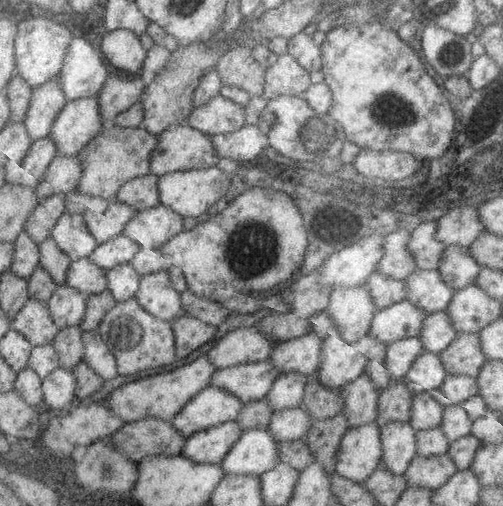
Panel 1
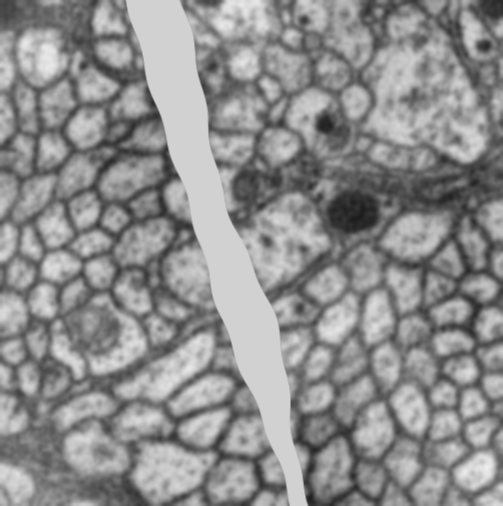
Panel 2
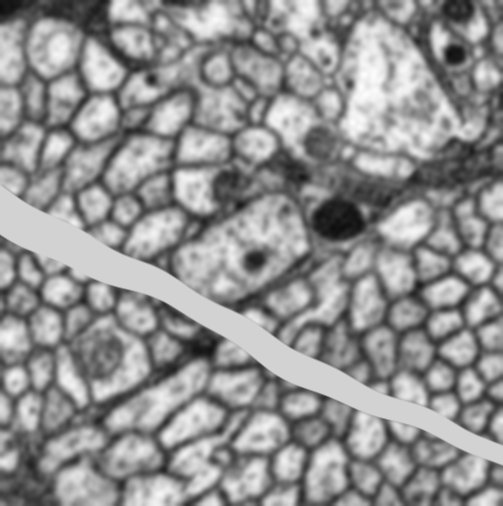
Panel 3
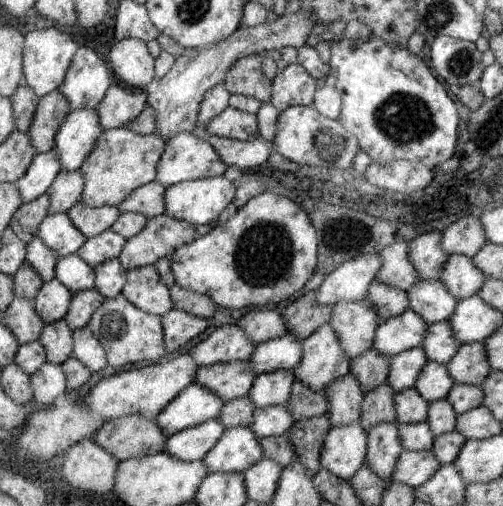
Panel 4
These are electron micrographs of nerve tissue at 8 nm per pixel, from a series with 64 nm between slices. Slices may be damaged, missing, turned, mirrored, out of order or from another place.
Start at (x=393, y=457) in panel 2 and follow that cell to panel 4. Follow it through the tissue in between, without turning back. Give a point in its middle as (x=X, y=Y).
(x=369, y=487)

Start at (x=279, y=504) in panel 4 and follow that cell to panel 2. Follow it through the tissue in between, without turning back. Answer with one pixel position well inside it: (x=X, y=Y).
(x=333, y=475)

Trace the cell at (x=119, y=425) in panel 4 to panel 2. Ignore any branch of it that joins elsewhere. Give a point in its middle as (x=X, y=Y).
(x=138, y=421)

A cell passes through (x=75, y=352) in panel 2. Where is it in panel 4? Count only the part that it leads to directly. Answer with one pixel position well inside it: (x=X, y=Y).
(x=88, y=350)

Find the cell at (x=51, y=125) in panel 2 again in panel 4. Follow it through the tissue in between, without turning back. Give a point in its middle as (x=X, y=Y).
(x=52, y=112)

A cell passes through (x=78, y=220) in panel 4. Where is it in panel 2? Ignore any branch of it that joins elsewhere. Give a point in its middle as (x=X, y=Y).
(x=85, y=209)

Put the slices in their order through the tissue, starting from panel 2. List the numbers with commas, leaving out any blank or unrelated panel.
2, 3, 1, 4

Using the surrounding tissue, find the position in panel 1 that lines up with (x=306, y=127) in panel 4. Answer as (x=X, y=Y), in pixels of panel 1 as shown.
(x=295, y=120)

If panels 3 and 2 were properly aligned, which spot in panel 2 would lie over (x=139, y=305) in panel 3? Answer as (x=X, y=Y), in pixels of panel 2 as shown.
(x=134, y=287)

